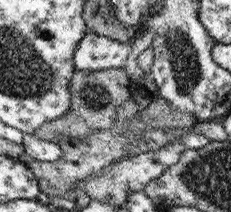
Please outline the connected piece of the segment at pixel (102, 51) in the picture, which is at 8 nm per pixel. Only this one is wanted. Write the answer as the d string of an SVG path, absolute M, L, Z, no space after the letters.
M87 32L75 56L78 70L109 70L124 68L131 45Z

